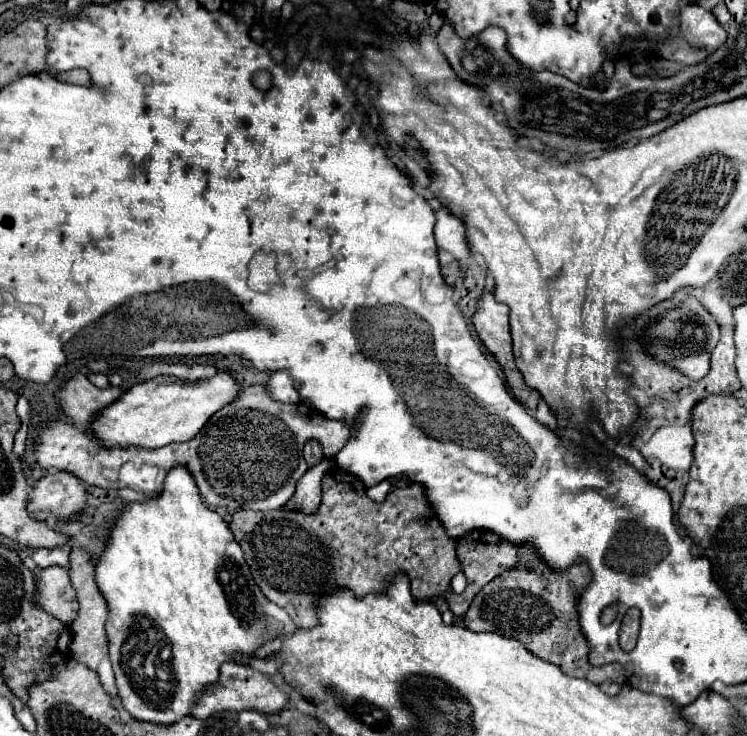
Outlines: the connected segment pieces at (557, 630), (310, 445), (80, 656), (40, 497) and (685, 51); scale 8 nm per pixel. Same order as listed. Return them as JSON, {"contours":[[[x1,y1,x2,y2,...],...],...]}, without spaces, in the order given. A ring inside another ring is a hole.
{"contours":[[[533,545,519,547,517,565,511,571,501,573,481,593,475,595,469,611,465,613,465,627,471,631,495,631,505,637,521,641,533,655,557,665,569,677,581,677,595,685,603,681,625,683,621,665,591,667,587,661,589,645,579,627,577,595,589,583,587,563,577,563,567,571,553,571,543,563]],[[307,441,305,451,303,451,303,457,305,457,305,461,309,463,309,467,317,465,319,461,323,461,323,451,321,451,321,445,319,445,317,441]],[[73,547,71,553,71,567,69,567,69,577,71,577,71,585,77,593,77,601,79,601,79,615,71,625,73,631,73,643,71,643,71,657,79,663,83,663,89,669,97,669,99,661,101,661,101,647,107,643,107,635,105,635,105,619,107,619,107,603,103,601,103,595,99,593,95,581,93,581,93,561,91,557,83,551]],[[51,473,41,477,27,499,27,511,35,521,67,519,85,507,87,491,77,477,69,473]],[[685,5,679,13,679,35,659,43,657,55,683,65,697,65,725,39,727,33,711,11,699,5]]]}

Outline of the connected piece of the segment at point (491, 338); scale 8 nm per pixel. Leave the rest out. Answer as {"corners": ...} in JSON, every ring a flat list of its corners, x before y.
{"corners":[[491,289,483,291,483,295,481,295,479,301,477,301,477,311,473,313,473,327,475,327,477,335,479,335,479,339,483,341,485,349,487,349,487,351,497,359,497,363,501,365,501,369,503,369,503,373,505,373,505,379,507,379,507,385,511,387,513,393,517,393,519,403,521,403,523,407,527,407,527,409,533,411,533,409,537,407,537,401,541,399,541,395,539,395,539,391,527,387,527,383,523,381,521,371,515,367,513,351,511,351,511,335,509,335,509,309,507,309,507,305,497,303,497,301,493,299,493,291,491,291]]}

